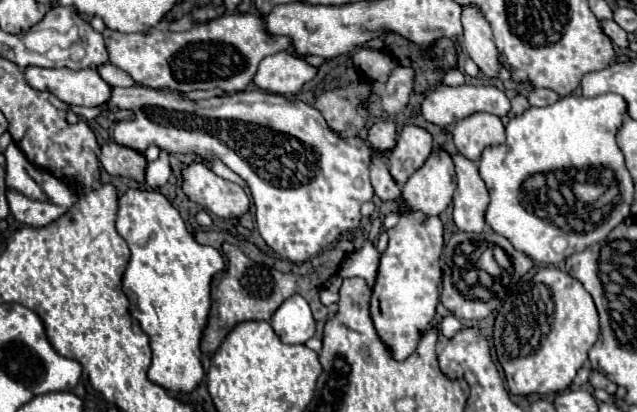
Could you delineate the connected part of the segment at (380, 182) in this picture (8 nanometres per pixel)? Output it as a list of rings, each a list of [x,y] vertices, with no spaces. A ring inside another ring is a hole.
[[[382,156],[374,158],[374,162],[370,166],[370,178],[372,178],[374,192],[382,202],[398,202],[400,186],[392,180],[392,176],[386,168],[386,160]]]

